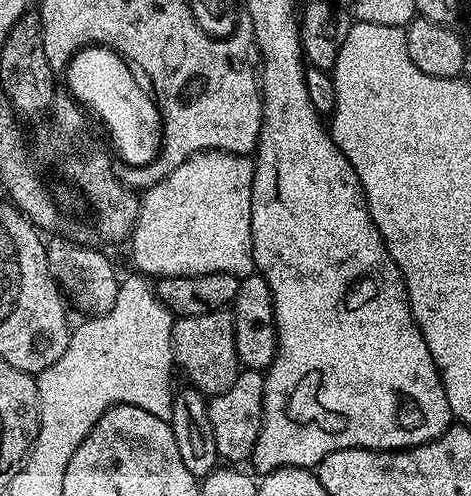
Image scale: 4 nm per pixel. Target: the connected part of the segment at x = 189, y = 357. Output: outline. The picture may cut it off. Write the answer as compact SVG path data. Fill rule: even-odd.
M228 308L216 309L198 317L177 317L173 323L173 364L185 372L190 386L206 395L227 391L239 375L235 351L235 323Z

